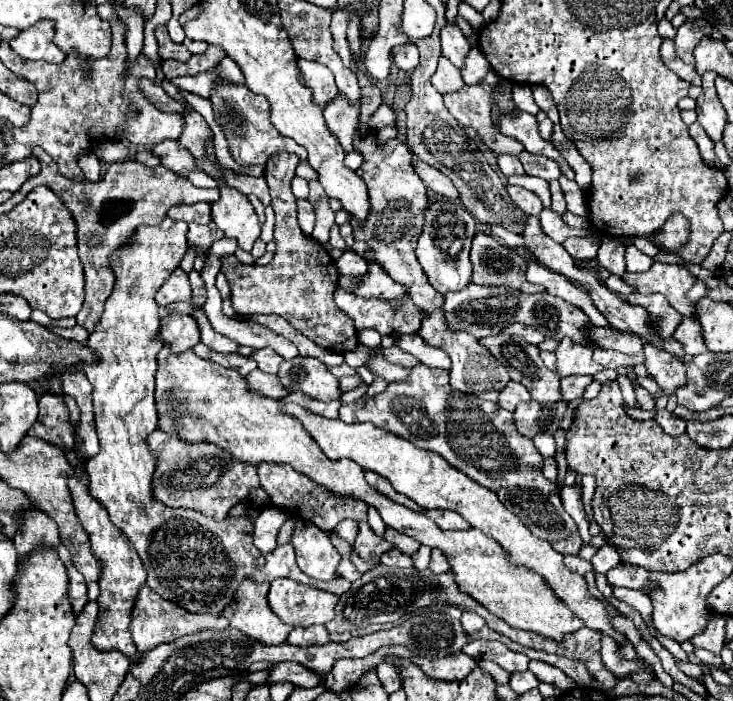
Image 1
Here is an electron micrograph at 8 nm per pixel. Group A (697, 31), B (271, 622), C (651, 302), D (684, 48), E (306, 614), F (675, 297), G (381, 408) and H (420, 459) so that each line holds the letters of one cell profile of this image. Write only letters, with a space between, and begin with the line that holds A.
A D
B
C
E
F
G
H

